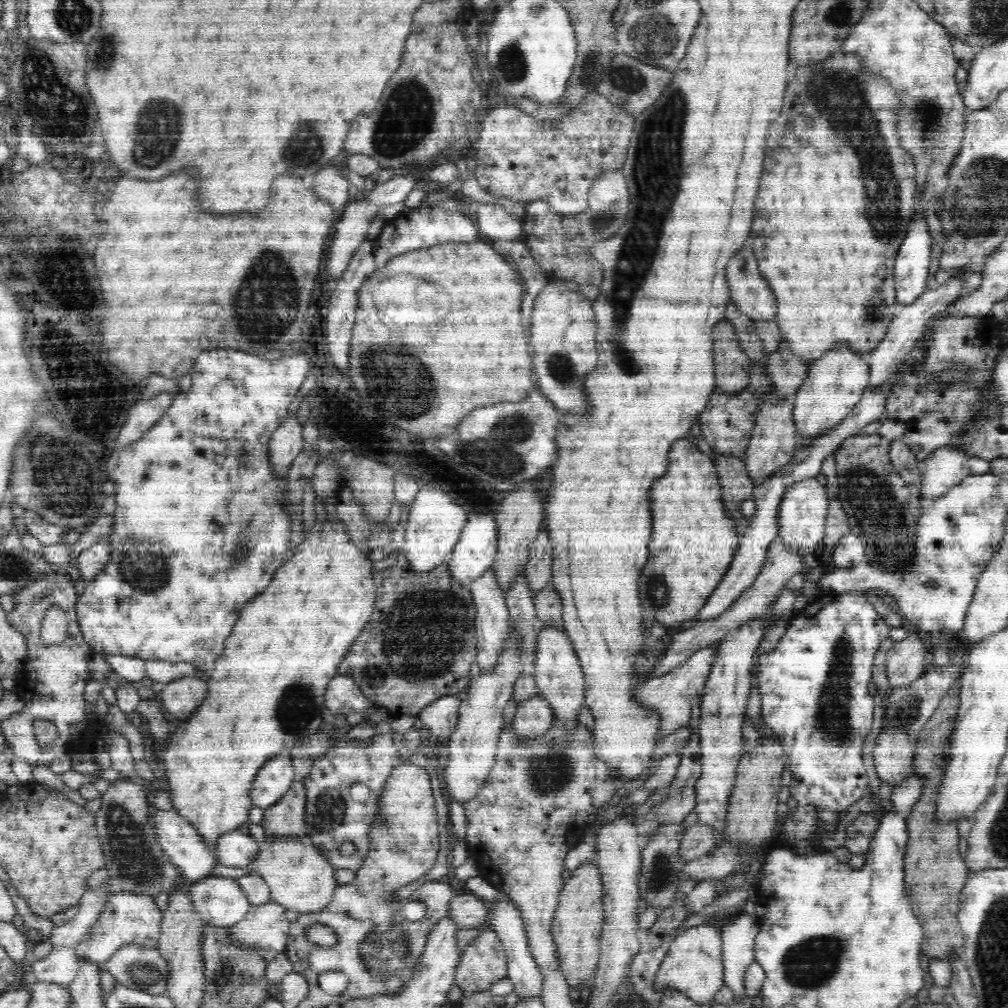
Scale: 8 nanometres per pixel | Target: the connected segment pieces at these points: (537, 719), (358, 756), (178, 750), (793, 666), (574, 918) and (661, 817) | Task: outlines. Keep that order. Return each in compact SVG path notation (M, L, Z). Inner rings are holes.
M538 694L518 703L514 717L514 731L518 735L541 735L554 724L553 710Z
M389 732L372 736L370 744L366 748L356 746L350 742L340 742L338 746L330 747L327 754L314 760L310 775L304 780L306 788L306 829L307 836L310 836L315 845L320 845L324 855L336 870L348 868L355 873L364 864L367 857L371 831L375 825L381 822L381 798L385 784L394 768L411 763L426 770L431 781L434 799L436 800L437 824L439 825L439 851L434 866L426 873L428 880L440 880L442 876L450 874L451 864L448 864L448 821L449 821L449 795L446 789L446 782L439 775L438 758L426 758L416 756L406 750L406 744L402 740L396 740L398 733ZM353 784L364 784L370 790L368 800L354 800L350 797L349 789ZM344 842L352 842L357 847L357 853L345 857L339 853L339 848Z
M326 519L323 524L314 523L310 530L305 531L303 542L292 549L291 558L288 558L288 561L274 573L273 579L266 590L262 592L262 596L258 595L256 600L248 602L242 608L241 614L233 626L233 631L226 639L226 650L223 650L223 653L214 662L212 668L214 674L210 674L210 682L208 682L210 694L206 696L202 706L195 709L196 714L192 718L188 717L187 720L184 720L184 724L174 732L174 736L170 738L170 742L166 746L166 752L162 756L164 766L166 766L165 775L168 776L168 782L170 782L169 792L172 792L172 804L175 810L179 816L182 816L195 827L195 831L199 833L206 846L210 847L211 852L216 851L216 843L222 835L238 830L240 826L249 821L250 809L254 807L250 799L250 784L253 784L252 780L256 779L258 770L268 763L274 755L280 755L286 749L290 749L304 736L316 734L323 729L322 707L325 702L324 694L328 682L338 674L342 658L346 656L346 652L350 652L352 642L362 632L363 626L369 621L375 606L375 583L371 582L372 563L375 556L368 546L350 542L340 519Z
M846 593L834 596L823 596L821 599L809 602L801 611L796 612L790 620L783 636L780 638L776 647L768 653L764 653L759 658L759 693L761 696L761 721L764 726L773 728L773 731L781 737L782 744L786 749L786 757L790 771L792 771L792 783L790 787L790 795L796 800L796 807L792 810L791 818L786 820L784 825L778 825L777 833L781 833L786 840L808 840L812 833L818 830L818 812L828 808L830 812L844 812L848 806L852 806L854 802L862 800L866 796L866 787L868 787L868 776L864 767L864 744L866 744L866 736L870 734L872 728L872 712L874 712L874 698L868 692L868 684L872 684L870 676L872 676L872 666L874 666L874 654L878 652L878 644L888 638L891 627L886 625L886 621L876 613L866 597L865 593Z
M587 862L575 868L574 876L564 884L564 890L560 890L558 908L552 921L551 928L557 943L560 969L572 990L591 984L600 956L599 944L601 930L606 922L606 909L603 882L598 871L599 868Z
M695 731L689 736L686 745L681 750L681 764L678 767L678 773L668 788L666 802L662 802L662 804L656 806L654 810L650 810L650 812L648 812L646 816L641 817L641 820L638 822L638 835L641 836L643 842L646 836L654 836L659 832L661 827L684 820L688 813L694 810L697 796L696 782L702 777L703 763L700 743L699 735L697 731Z

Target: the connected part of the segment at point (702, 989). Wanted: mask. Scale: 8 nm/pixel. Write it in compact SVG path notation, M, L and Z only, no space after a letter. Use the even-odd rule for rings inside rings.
M709 921L675 934L655 974L653 989L656 993L664 987L676 987L686 996L692 997L697 1004L713 1002L714 994L723 985L725 975L725 967L721 959L723 953L721 926L721 923Z

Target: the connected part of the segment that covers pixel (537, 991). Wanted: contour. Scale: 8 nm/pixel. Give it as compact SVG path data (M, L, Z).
M510 900L508 902L488 903L488 916L490 928L493 929L504 945L507 956L507 977L514 984L516 996L520 999L531 995L542 997L541 974L539 974L538 966L535 966L534 957L530 954L526 929L519 910L514 907L514 902Z

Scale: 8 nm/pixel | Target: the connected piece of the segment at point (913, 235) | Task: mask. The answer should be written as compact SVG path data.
M924 218L911 220L908 234L898 250L893 268L896 280L896 308L902 309L918 301L927 290L930 276L932 238Z

